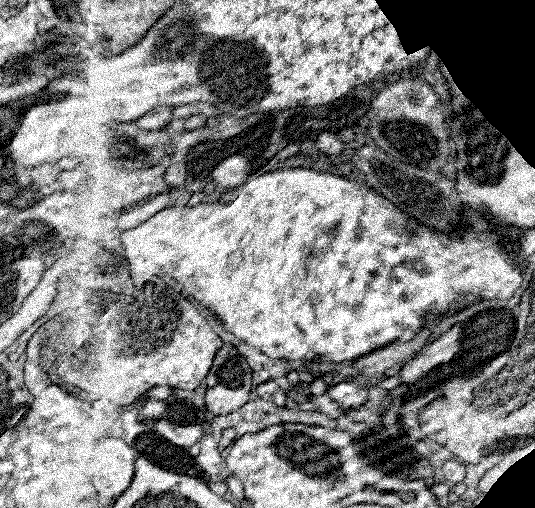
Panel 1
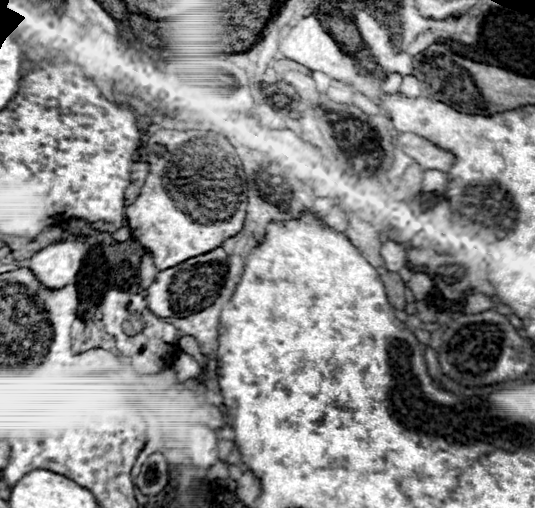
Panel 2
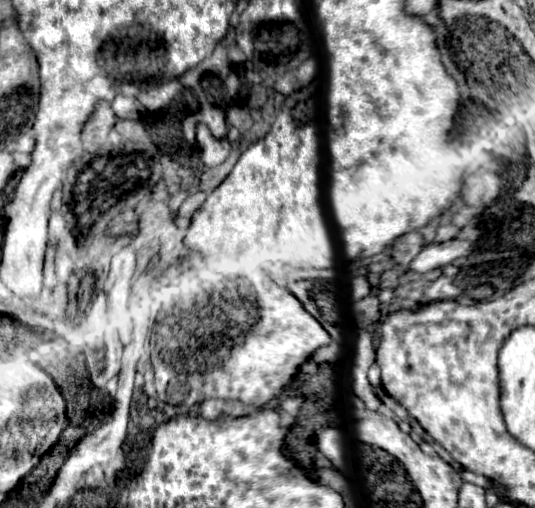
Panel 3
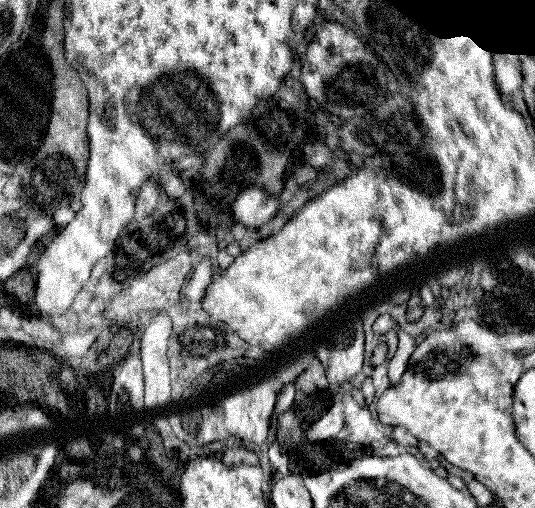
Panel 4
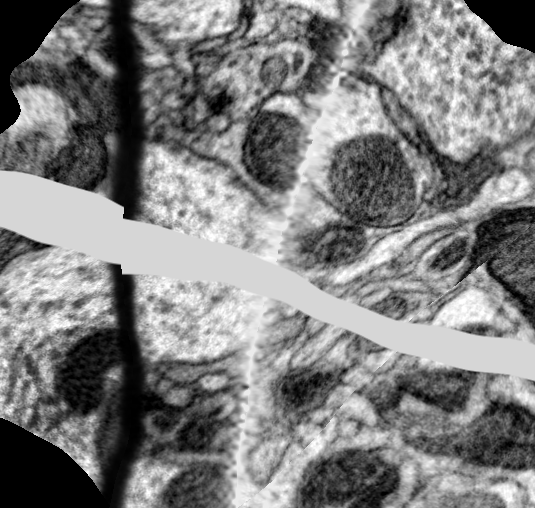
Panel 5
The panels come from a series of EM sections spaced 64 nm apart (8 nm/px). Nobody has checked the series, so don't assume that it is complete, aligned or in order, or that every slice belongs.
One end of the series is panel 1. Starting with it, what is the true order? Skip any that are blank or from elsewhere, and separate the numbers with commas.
1, 4, 3, 2, 5

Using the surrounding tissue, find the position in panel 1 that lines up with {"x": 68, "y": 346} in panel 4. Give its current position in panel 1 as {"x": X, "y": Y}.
{"x": 8, "y": 203}

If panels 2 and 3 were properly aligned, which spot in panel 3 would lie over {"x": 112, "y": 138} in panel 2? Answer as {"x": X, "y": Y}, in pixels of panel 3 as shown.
{"x": 177, "y": 446}

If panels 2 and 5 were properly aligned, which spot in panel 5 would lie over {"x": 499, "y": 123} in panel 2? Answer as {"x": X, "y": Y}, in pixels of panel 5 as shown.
{"x": 294, "y": 499}

